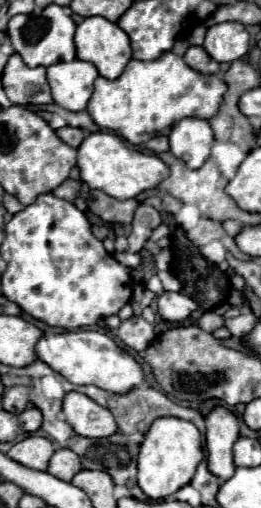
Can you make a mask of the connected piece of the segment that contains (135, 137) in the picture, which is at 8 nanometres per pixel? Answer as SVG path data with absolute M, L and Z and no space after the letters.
M165 52L153 62L131 60L117 80L99 76L95 80L95 92L87 104L87 112L93 122L103 130L113 130L117 136L131 144L143 144L147 138L169 130L175 122L187 116L209 120L225 94L225 82L211 74L199 74L191 70L183 58L173 52Z

